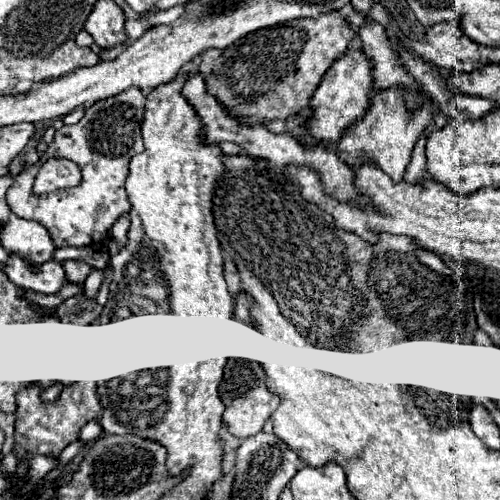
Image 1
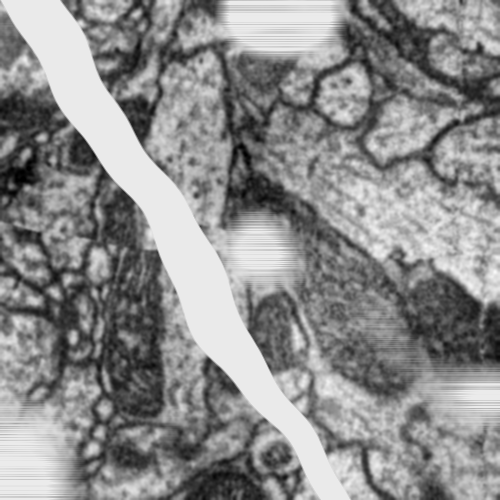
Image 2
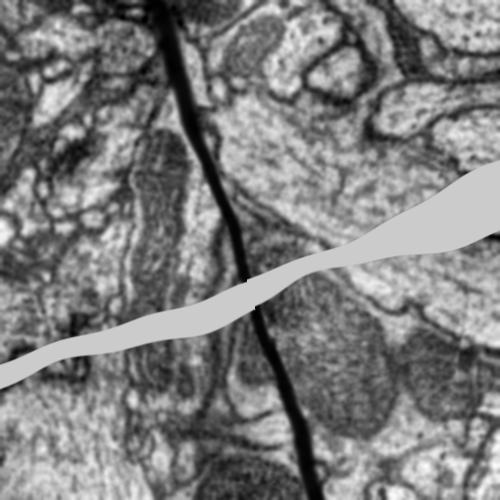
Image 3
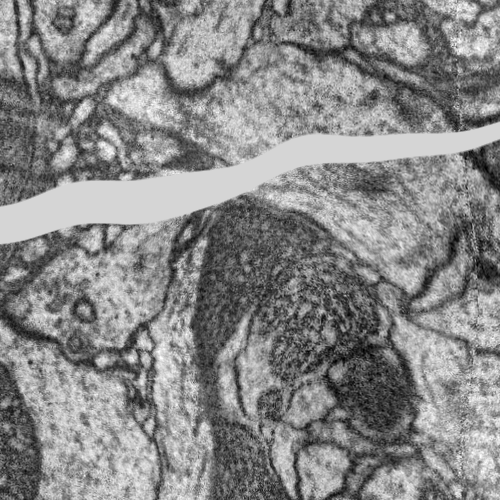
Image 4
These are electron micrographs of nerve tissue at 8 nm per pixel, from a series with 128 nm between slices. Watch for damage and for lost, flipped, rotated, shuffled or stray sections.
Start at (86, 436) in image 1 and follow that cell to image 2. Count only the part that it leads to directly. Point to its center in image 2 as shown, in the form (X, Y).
(105, 410)

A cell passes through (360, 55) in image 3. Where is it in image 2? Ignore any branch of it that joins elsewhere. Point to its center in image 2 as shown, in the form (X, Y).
(343, 96)

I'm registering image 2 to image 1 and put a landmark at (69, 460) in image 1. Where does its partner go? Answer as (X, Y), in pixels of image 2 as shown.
(81, 445)

